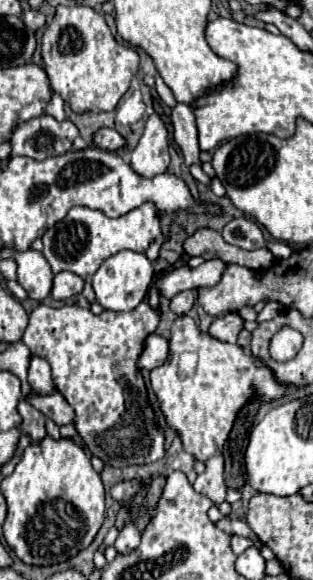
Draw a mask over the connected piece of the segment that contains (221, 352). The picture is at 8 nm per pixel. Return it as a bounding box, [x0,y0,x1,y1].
[150,315,290,505]

